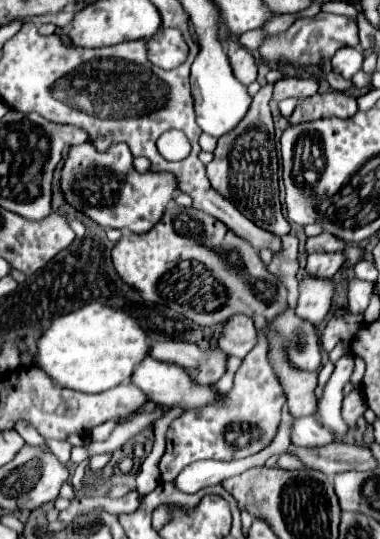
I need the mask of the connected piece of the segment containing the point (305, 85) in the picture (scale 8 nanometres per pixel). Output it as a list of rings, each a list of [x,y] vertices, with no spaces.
[[[283,78],[275,82],[275,92],[273,98],[285,100],[285,98],[307,98],[317,92],[319,84],[317,80],[299,80],[299,78]]]

